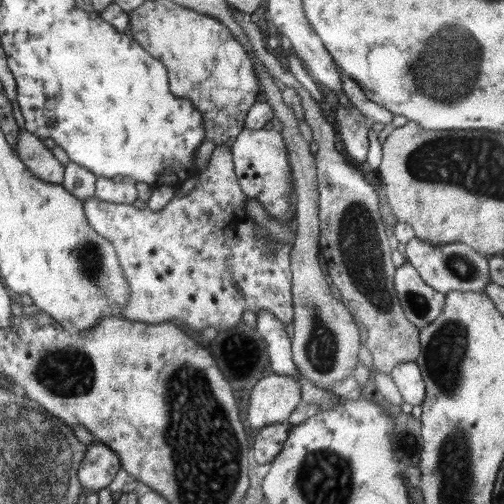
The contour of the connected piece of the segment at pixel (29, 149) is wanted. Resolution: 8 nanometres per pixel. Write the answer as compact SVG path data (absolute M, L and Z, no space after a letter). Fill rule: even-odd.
M25 128L20 129L16 141L17 155L35 177L47 183L62 184L65 166L54 157L43 141Z

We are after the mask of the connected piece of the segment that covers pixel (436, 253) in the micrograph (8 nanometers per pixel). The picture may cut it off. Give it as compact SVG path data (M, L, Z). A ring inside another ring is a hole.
M415 236L404 246L404 256L406 264L412 265L419 272L424 283L444 296L454 290L485 293L485 289L491 284L489 256L464 243L431 245Z

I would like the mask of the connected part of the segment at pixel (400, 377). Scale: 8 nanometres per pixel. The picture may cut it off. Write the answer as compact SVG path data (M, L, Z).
M404 362L395 365L389 374L395 382L406 404L418 406L425 397L425 382L415 362Z

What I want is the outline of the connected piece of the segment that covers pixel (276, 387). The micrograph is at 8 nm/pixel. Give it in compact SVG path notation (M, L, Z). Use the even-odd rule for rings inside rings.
M271 373L260 379L250 395L248 422L256 433L275 423L286 423L301 401L301 387L292 376Z

